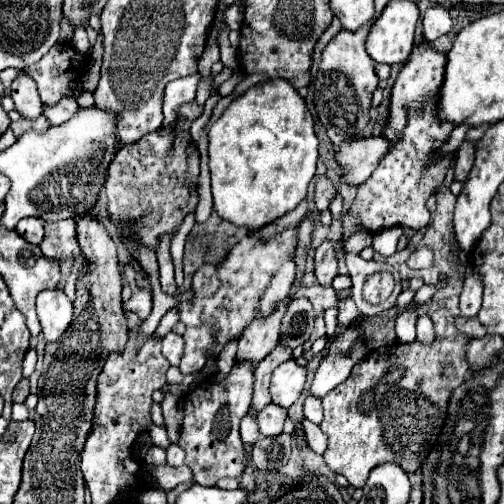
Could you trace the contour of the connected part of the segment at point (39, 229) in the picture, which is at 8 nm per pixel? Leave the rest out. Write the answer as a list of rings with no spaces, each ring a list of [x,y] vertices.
[[[24,218],[16,224],[20,236],[32,244],[40,244],[44,238],[44,222],[40,218]]]

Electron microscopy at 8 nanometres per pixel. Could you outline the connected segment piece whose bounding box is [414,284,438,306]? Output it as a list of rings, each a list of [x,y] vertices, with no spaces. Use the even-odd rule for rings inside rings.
[[[424,284],[418,292],[416,292],[416,296],[414,296],[414,302],[416,302],[416,306],[418,304],[422,304],[422,302],[428,302],[434,294],[438,292],[438,286],[430,286],[430,284]]]

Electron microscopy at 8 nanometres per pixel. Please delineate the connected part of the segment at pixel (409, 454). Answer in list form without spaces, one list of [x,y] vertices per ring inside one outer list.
[[[440,308],[432,312],[436,340],[432,344],[392,344],[368,352],[352,376],[322,398],[322,432],[328,436],[324,462],[336,474],[346,476],[354,488],[362,488],[374,466],[398,462],[406,472],[420,472],[422,460],[436,444],[442,430],[448,398],[468,376],[466,346],[470,336],[456,330],[454,316]]]

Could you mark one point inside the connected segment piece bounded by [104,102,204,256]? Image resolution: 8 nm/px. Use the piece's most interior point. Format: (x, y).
(151, 187)

